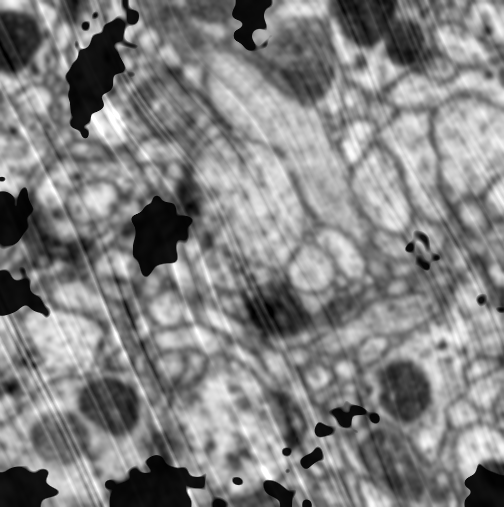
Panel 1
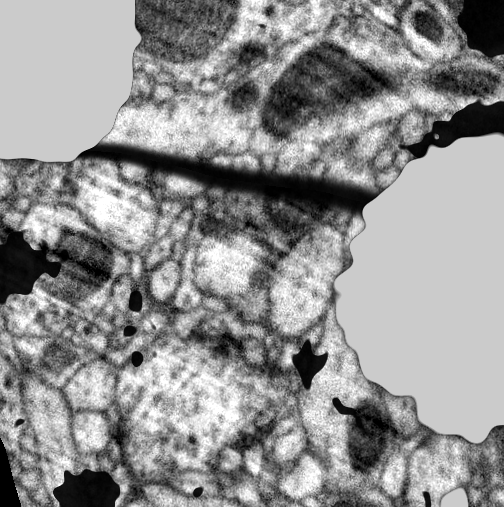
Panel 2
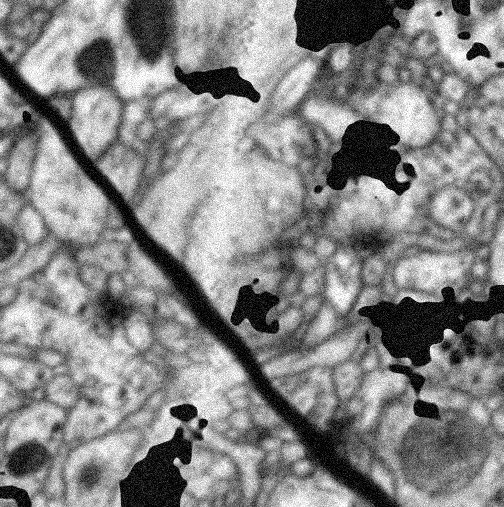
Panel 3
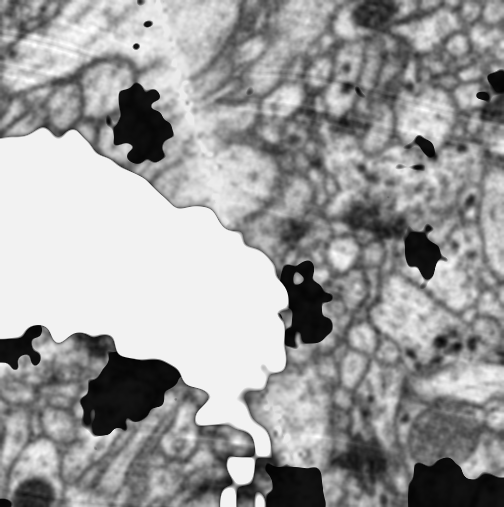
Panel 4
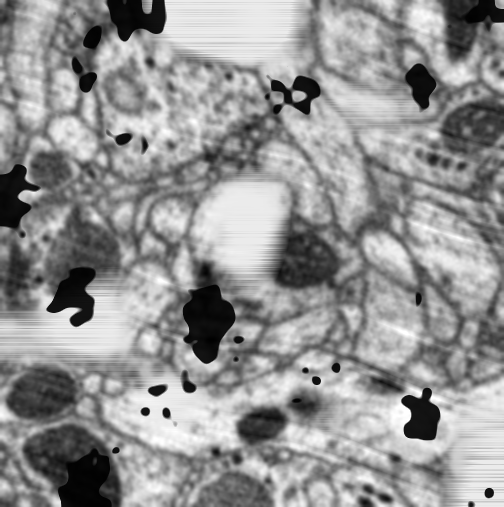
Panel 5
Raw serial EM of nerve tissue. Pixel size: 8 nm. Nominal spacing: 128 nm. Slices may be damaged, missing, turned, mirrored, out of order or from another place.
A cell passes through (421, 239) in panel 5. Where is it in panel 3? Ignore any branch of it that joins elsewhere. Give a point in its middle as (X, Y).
(72, 186)

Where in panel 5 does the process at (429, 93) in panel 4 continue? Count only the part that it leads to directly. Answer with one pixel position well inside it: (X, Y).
(69, 134)

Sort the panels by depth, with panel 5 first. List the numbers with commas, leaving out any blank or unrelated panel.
5, 2, 4, 3, 1

